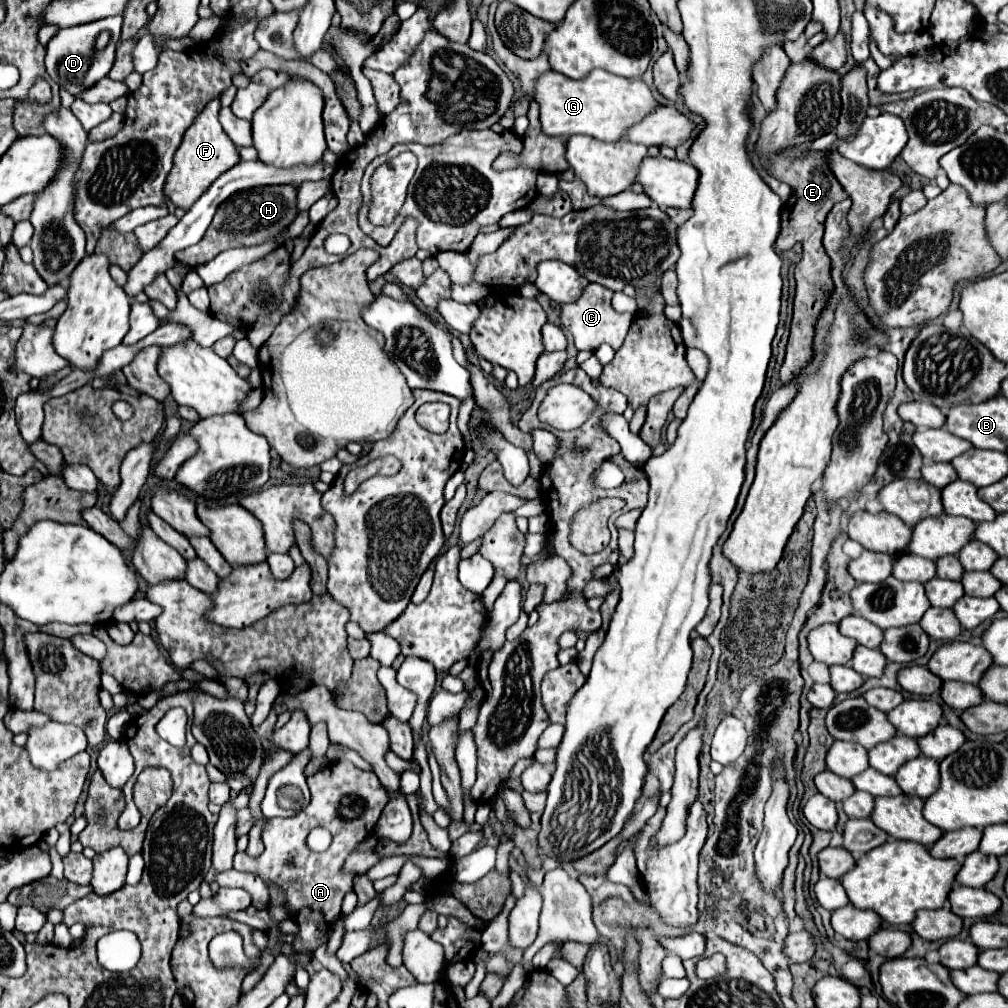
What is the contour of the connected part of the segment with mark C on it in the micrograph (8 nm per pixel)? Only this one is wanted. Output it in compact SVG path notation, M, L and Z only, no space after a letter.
M588 283L586 289L582 291L580 299L560 307L562 327L566 331L570 331L570 335L574 337L574 345L576 345L578 351L582 351L582 349L596 351L602 343L608 343L614 349L622 347L622 343L626 339L626 333L628 333L628 327L630 327L630 321L632 321L634 315L630 315L630 313L616 313L612 309L612 305L610 305L610 299L612 299L612 291L610 289L600 287L598 283Z

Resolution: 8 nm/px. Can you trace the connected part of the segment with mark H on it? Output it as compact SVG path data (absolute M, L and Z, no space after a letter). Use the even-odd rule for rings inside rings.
M292 185L254 187L254 189L248 189L248 191L234 193L230 199L226 199L218 207L214 221L208 227L202 241L188 247L188 249L176 251L176 261L190 265L190 267L204 265L226 249L264 243L272 235L286 229L294 219L296 219L296 187L292 187ZM240 207L242 207L242 211L240 211Z

